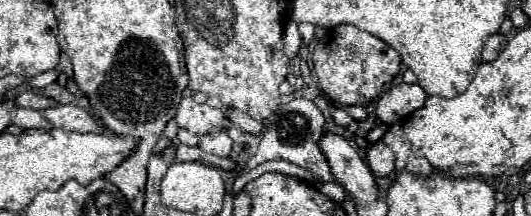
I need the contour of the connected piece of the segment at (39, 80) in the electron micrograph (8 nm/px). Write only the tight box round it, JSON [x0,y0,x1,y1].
[31,69,61,87]

